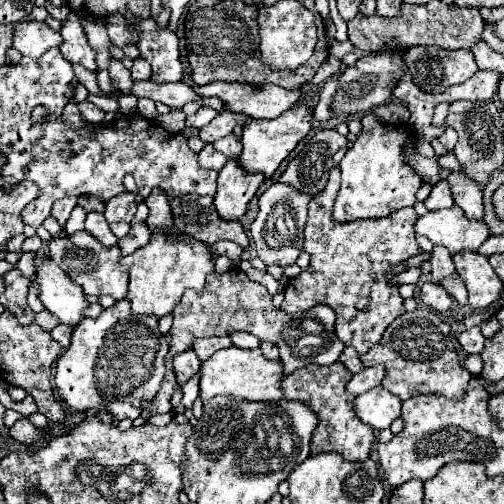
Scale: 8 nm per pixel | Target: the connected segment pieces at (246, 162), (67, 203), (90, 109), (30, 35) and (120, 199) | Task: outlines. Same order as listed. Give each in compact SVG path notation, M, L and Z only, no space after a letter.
M295 104L295 108L285 110L275 120L251 120L243 128L243 152L239 156L241 166L247 172L263 172L267 178L273 176L273 172L279 168L279 164L293 152L293 148L309 134L313 120L313 110L307 104Z
M73 196L73 198L57 200L57 202L53 204L51 216L55 216L57 222L59 222L61 226L65 226L65 222L67 222L67 218L69 218L69 214L71 214L71 210L73 210L75 206L77 206L77 198L75 198L75 196Z
M83 100L83 102L79 102L79 112L81 112L81 116L87 120L87 122L103 122L103 118L105 118L105 112L99 108L99 106L95 106L95 104L91 104L89 100Z
M19 22L13 32L13 48L23 56L39 58L49 48L59 48L61 32L51 30L45 22Z
M123 192L121 196L113 196L113 200L107 202L105 206L105 218L107 222L131 222L135 216L137 204L135 204L135 194Z

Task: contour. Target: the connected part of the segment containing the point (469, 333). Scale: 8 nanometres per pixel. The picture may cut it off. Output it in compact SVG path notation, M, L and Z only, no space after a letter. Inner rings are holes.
M475 326L475 328L463 330L463 332L459 334L459 344L461 344L461 348L463 348L467 354L479 354L479 352L483 350L485 336L481 334L481 328Z

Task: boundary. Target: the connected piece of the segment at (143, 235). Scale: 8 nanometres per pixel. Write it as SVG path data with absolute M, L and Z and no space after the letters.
M135 224L135 226L131 226L129 234L117 242L117 246L121 248L121 254L125 256L125 254L131 254L133 250L145 246L149 242L149 236L151 236L151 232L145 224Z

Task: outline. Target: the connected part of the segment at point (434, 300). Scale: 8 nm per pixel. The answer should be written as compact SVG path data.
M425 282L425 284L421 286L419 298L421 298L427 306L431 306L433 310L437 310L437 312L449 310L449 306L451 306L451 302L453 302L453 298L445 292L445 288L443 288L441 284L433 284L433 282Z

